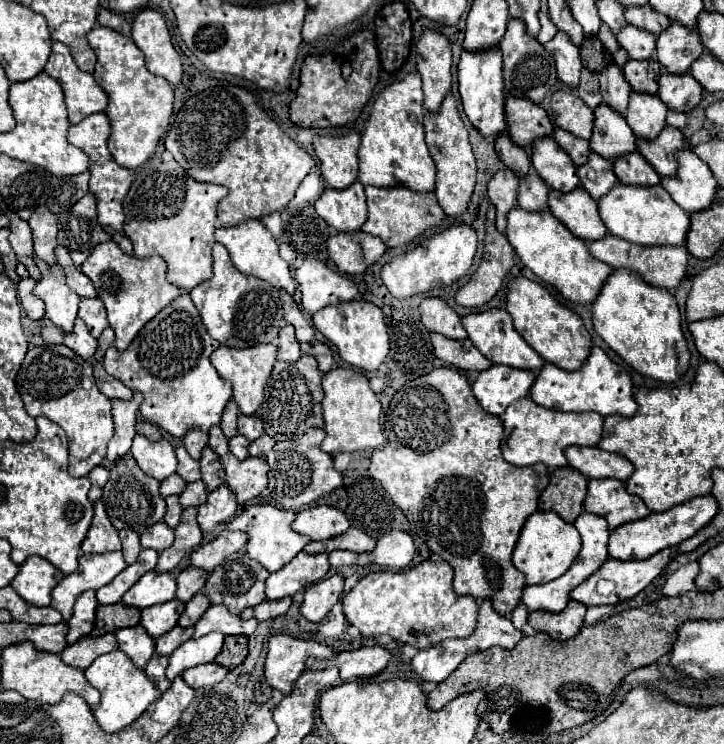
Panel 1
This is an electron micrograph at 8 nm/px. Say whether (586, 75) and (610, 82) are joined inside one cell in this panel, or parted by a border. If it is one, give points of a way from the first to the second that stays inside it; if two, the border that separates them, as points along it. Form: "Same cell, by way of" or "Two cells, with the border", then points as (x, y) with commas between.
Two cells, with the border (598, 72), (598, 84), (601, 90), (602, 102)

